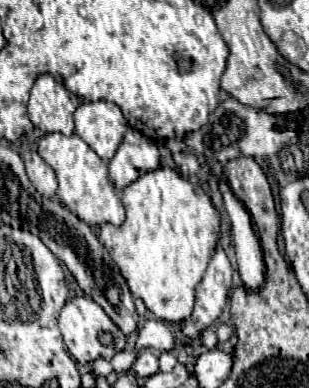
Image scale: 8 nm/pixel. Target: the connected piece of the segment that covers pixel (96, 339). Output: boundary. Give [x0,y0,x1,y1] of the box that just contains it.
[59,296,127,364]

